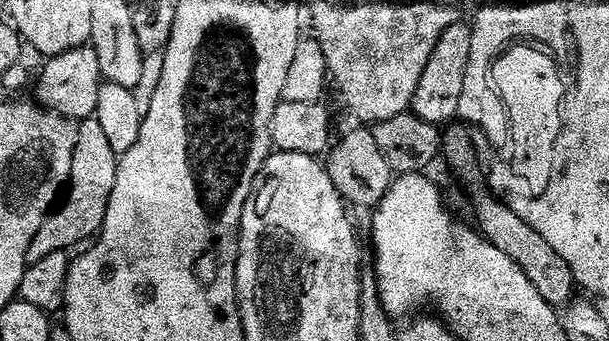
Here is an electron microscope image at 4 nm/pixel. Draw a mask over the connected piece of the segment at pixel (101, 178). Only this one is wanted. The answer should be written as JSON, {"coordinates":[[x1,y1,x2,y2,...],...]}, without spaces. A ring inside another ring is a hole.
{"coordinates":[[83,119,78,123,78,140,76,153,72,157,66,204,64,199,61,206,46,218,44,225,40,225,40,233,36,233,28,249,28,264,44,261,44,257,49,257,51,253,69,252,70,247,84,242,85,239,93,240,101,232,108,213,112,189,116,189,119,158,98,119]]}

